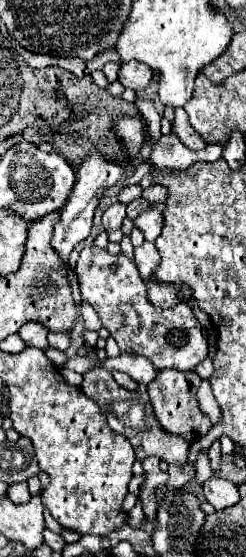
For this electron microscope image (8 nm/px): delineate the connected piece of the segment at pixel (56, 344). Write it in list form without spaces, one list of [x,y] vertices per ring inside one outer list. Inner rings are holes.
[[[50,332],[48,334],[48,340],[50,340],[50,346],[52,348],[58,348],[58,350],[66,350],[68,344],[70,344],[70,336],[66,332],[60,332],[60,334]]]

